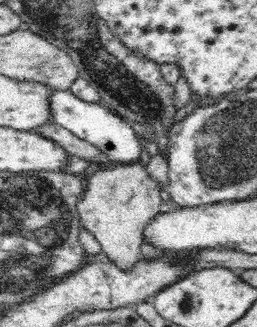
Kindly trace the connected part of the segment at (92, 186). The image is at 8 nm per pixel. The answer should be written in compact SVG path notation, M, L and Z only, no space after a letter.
M137 162L129 163L129 166L125 167L122 165L102 168L93 175L89 175L87 191L84 191L81 201L76 206L80 226L99 241L107 259L124 273L131 273L130 271L136 266L139 259L142 259L140 247L143 242L143 232L148 222L160 213L162 199L159 193L161 191L160 185L149 178L146 167Z

